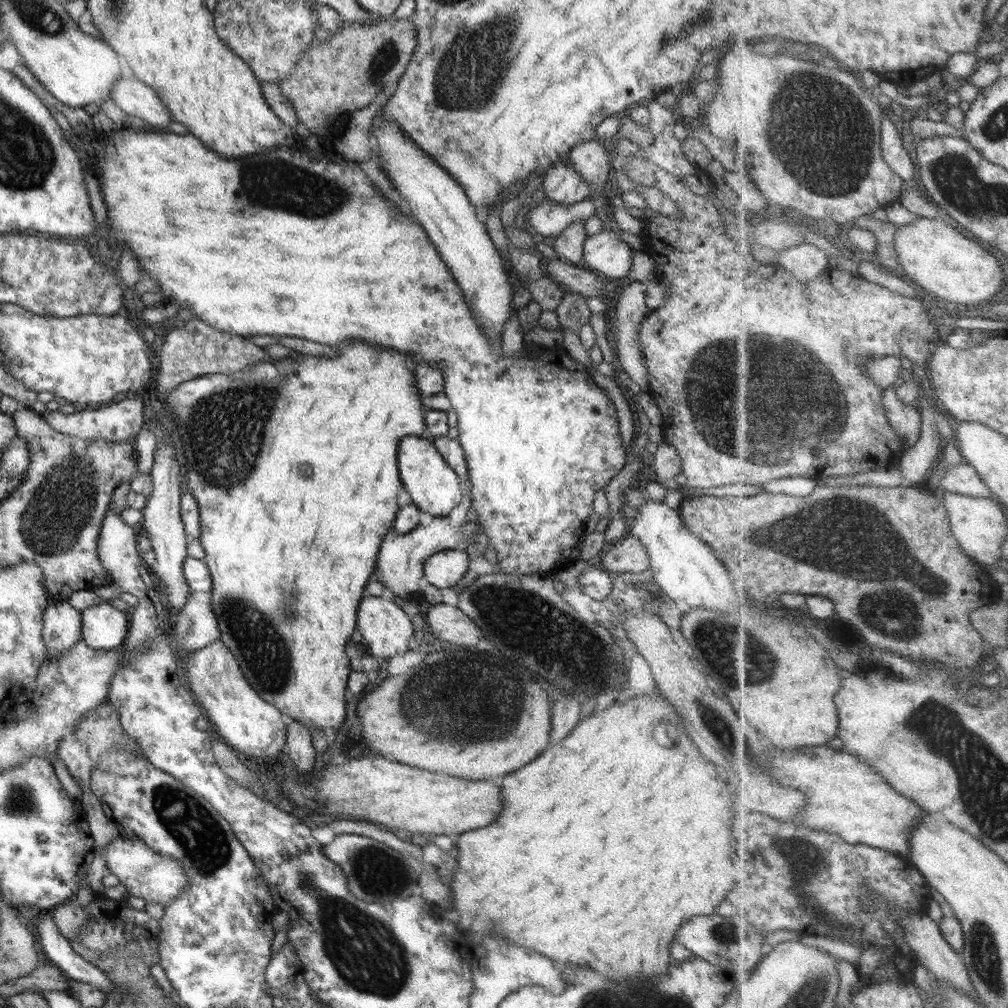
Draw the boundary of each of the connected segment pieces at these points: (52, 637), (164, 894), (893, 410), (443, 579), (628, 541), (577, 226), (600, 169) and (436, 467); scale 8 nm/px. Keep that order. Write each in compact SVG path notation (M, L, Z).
M50 601L43 614L42 637L46 643L46 660L60 657L64 649L74 647L82 637L82 617L70 601Z
M120 835L104 847L102 854L109 873L120 879L130 896L143 898L146 903L158 903L166 908L188 885L178 860L154 852L138 838Z
M890 387L885 392L885 406L894 429L906 439L906 448L920 442L923 435L923 412L919 405L911 406L900 400L899 389Z
M442 550L426 559L422 565L428 584L436 588L455 588L463 580L471 561L466 550Z
M631 535L617 544L609 544L598 560L598 566L610 574L641 573L650 569L650 557L644 543Z
M578 219L578 221L570 223L562 233L556 236L552 247L562 262L576 266L582 260L583 244L587 238L584 224L584 219Z
M594 138L578 143L568 154L568 161L574 169L588 181L590 192L604 188L611 169L610 155L606 149L606 140Z
M412 435L402 438L398 443L397 467L402 485L420 511L428 512L434 517L447 516L461 500L461 478L450 468L430 440Z

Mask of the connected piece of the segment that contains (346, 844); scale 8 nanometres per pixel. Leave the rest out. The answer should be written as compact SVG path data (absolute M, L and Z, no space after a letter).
M339 834L330 844L323 846L322 851L330 861L342 868L348 880L350 893L360 900L381 903L406 898L420 891L420 871L415 863L383 842L357 834Z

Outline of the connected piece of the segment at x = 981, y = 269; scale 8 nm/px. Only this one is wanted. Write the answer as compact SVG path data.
M920 217L914 224L900 226L896 234L896 249L912 284L920 285L942 300L977 306L996 298L1006 284L1000 258L980 246L980 242L968 238L959 225L946 217Z

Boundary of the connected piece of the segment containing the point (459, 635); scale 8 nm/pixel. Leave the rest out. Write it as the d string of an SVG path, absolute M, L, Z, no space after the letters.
M444 603L431 605L424 617L429 631L442 642L476 646L484 638L480 626L456 606Z

